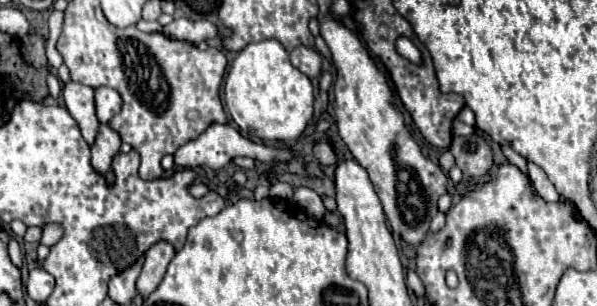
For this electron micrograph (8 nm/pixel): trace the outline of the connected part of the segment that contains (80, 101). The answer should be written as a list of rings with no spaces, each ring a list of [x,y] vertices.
[[[67,81],[63,85],[63,99],[65,99],[67,111],[77,121],[83,139],[91,147],[95,137],[97,137],[97,131],[99,131],[99,121],[95,115],[95,101],[93,101],[93,89],[87,85],[81,85],[77,81]]]

